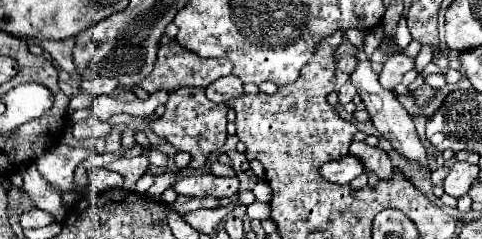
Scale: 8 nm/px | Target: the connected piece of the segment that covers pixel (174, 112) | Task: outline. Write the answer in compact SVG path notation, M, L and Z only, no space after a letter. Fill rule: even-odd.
M181 87L175 93L171 93L165 103L165 112L157 121L149 123L151 131L175 145L179 151L187 151L191 155L189 167L203 167L205 161L213 151L217 151L225 139L225 127L227 127L227 107L223 103L213 103L205 97L203 87Z

